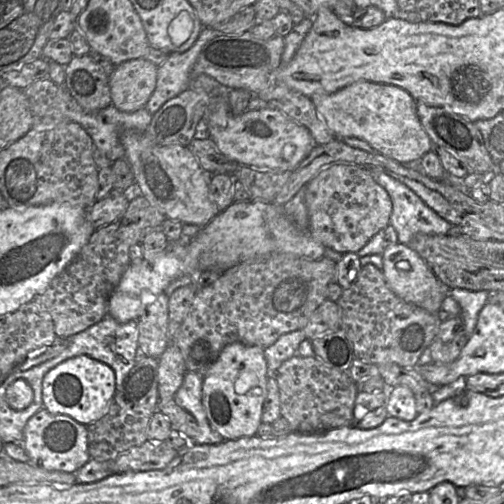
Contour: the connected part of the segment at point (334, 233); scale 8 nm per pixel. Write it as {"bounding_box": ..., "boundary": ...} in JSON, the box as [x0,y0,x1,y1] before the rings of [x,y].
{"bounding_box":[305,163,392,254],"boundary":[[[332,163],[327,169],[321,169],[306,185],[305,202],[309,217],[309,232],[311,235],[325,247],[330,247],[342,254],[347,252],[357,252],[364,247],[367,242],[380,230],[385,229],[389,225],[389,219],[392,211],[392,201],[387,191],[380,186],[373,178],[370,168],[358,166],[350,163]]]}

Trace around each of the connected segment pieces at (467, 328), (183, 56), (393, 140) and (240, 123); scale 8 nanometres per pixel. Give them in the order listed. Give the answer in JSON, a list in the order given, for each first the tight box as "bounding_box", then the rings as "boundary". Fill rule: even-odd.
[{"bounding_box":[449,287,488,335],"boundary":[[[454,287],[449,290],[449,295],[461,307],[459,316],[463,322],[463,334],[470,335],[476,326],[479,312],[487,303],[488,291]]]},{"bounding_box":[144,26,220,115],"boundary":[[[204,26],[195,43],[187,51],[171,53],[157,66],[155,89],[144,107],[151,115],[190,87],[191,72],[203,46],[216,36],[220,36],[218,31]]]},{"bounding_box":[310,81,434,163],"boundary":[[[360,81],[330,94],[310,97],[317,113],[338,137],[366,141],[375,151],[400,163],[419,162],[434,144],[417,115],[416,100],[403,88],[391,84]]]},{"bounding_box":[208,108,316,171],"boundary":[[[274,108],[248,110],[240,115],[231,113],[227,125],[220,131],[211,131],[208,138],[213,140],[218,150],[228,159],[251,168],[271,171],[293,171],[316,146],[306,127]]]}]

